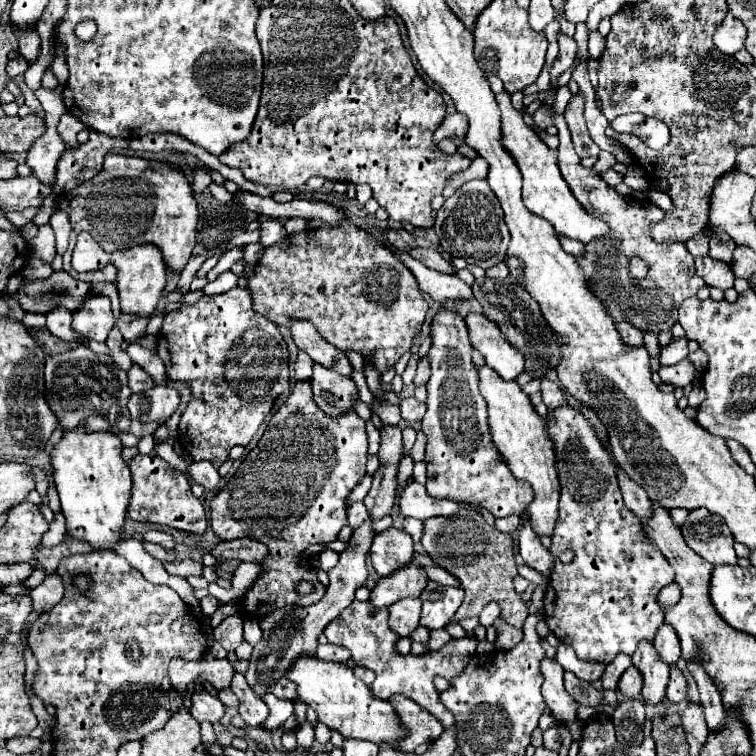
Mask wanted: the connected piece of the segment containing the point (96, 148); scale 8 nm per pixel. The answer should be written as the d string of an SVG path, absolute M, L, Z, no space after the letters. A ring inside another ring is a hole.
M90 131L90 139L76 149L66 149L58 161L54 193L64 193L92 179L102 169L102 159L108 151L126 149L128 139L112 139L104 133Z

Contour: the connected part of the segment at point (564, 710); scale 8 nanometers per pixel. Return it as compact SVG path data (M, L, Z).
M544 659L540 663L540 669L542 669L542 675L544 675L542 695L544 695L544 701L546 701L548 709L552 711L552 715L556 717L558 723L564 721L570 727L572 737L578 741L582 737L582 723L576 719L578 703L564 689L564 683L562 683L564 669L560 669L560 665L552 659Z

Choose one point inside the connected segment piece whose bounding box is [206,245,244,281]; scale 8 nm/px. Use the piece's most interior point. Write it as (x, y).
(233, 255)

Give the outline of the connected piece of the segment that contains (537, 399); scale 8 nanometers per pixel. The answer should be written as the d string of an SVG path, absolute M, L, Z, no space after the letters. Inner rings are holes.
M534 379L534 381L526 383L526 385L522 387L522 391L530 397L530 401L532 401L536 413L538 413L540 417L544 417L544 415L548 413L548 407L544 405L544 401L542 401L542 397L540 397L540 379Z

